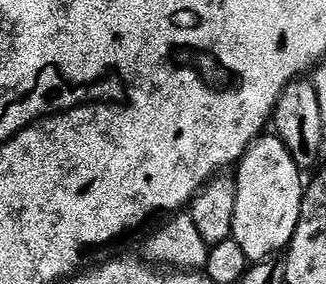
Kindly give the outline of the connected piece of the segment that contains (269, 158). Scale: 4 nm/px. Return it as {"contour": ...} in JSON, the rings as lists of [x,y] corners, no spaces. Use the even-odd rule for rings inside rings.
{"contour":[[[260,135],[238,162],[231,236],[245,251],[248,262],[258,263],[282,254],[290,245],[301,215],[305,177],[289,155],[285,143],[274,135]],[[303,177],[304,181],[303,181]],[[279,253],[279,254],[275,254]]]}

